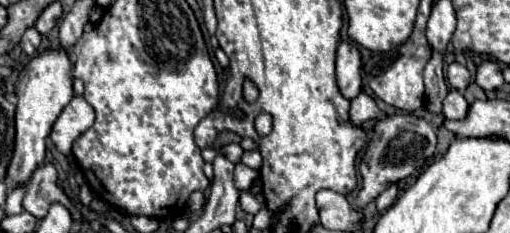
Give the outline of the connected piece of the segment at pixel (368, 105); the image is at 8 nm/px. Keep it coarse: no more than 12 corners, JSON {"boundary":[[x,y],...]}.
{"boundary":[[361,93],[351,101],[351,125],[381,119],[385,113]]}

